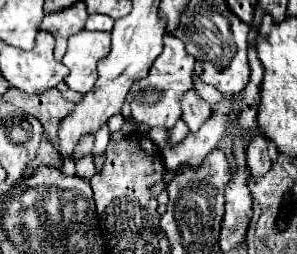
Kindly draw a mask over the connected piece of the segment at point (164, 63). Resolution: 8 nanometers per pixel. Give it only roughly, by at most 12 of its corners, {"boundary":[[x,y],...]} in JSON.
{"boundary":[[163,38],[149,76],[127,96],[137,124],[175,126],[195,58]]}

